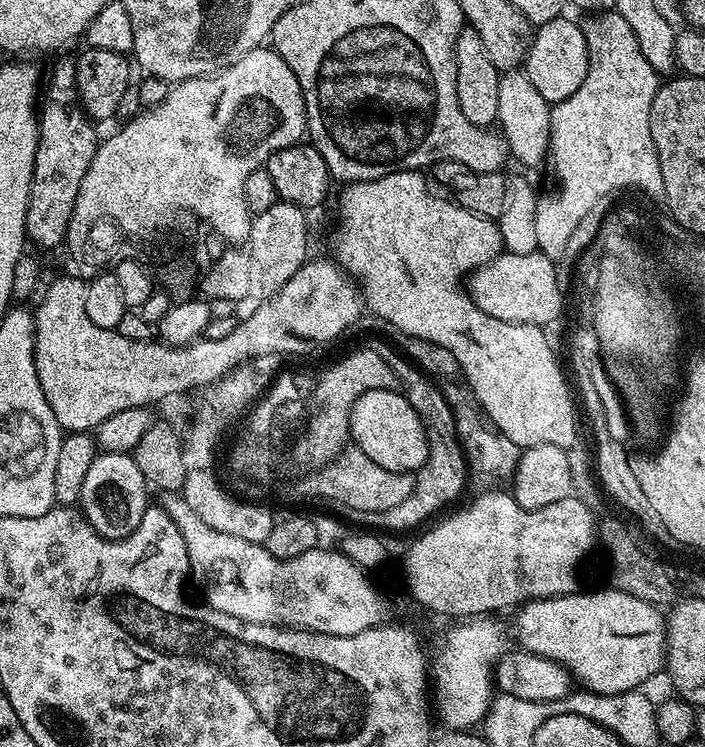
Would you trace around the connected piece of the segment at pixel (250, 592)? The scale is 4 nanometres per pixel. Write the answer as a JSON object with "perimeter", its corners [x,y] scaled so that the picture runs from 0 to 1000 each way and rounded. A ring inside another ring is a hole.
{"perimeter":[[[234,659],[226,668],[226,679],[241,688],[247,704],[252,704],[264,726],[270,771],[274,778],[284,780],[289,791],[287,803],[294,813],[343,833],[390,835],[399,841],[455,846],[470,851],[495,851],[513,843],[538,841],[552,829],[550,809],[543,795],[522,778],[523,767],[488,743],[487,738],[470,739],[465,734],[450,731],[434,736],[434,742],[401,750],[383,742],[383,736],[373,728],[349,726],[349,720],[332,720],[329,715],[315,715],[312,710],[292,704],[292,699],[287,699],[287,693],[270,683],[264,667],[255,659]]]}

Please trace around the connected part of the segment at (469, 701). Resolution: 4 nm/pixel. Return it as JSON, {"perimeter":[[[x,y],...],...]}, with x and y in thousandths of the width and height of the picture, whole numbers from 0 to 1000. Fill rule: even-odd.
{"perimeter":[[[664,827],[647,833],[618,867],[618,880],[610,884],[610,916],[616,922],[616,948],[624,952],[627,963],[641,977],[670,977],[685,965],[701,930],[701,896],[723,862],[723,851],[704,827]]]}

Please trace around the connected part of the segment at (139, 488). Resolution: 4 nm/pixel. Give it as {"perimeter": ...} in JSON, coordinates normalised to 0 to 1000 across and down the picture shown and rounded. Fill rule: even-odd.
{"perimeter":[[[143,604],[128,621],[128,631],[116,645],[111,680],[140,718],[150,723],[172,723],[196,710],[201,688],[213,679],[210,659],[213,649],[201,640],[191,609]]]}

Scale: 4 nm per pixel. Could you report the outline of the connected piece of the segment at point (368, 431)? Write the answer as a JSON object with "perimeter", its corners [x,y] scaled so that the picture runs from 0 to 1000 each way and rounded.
{"perimeter":[[[545,519],[522,521],[501,538],[501,546],[495,554],[496,589],[504,598],[513,602],[513,608],[530,613],[536,624],[556,632],[589,633],[607,616],[607,588],[601,580],[599,565],[587,549],[587,544],[579,537],[572,523]]]}

